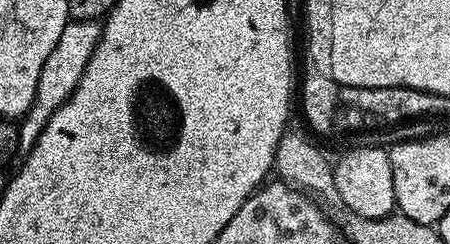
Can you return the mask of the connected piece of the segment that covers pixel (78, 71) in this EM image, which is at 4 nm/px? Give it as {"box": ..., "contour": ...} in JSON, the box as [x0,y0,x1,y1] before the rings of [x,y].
{"box":[17,19,101,155],"contour":[[[71,19],[67,22],[56,47],[50,52],[41,69],[41,75],[37,81],[36,97],[32,101],[27,114],[17,125],[17,149],[20,154],[26,155],[37,143],[41,131],[45,131],[45,125],[49,119],[53,119],[53,111],[61,107],[69,99],[69,95],[77,87],[85,67],[96,56],[96,49],[101,34],[101,25],[98,20],[76,21]]]}

